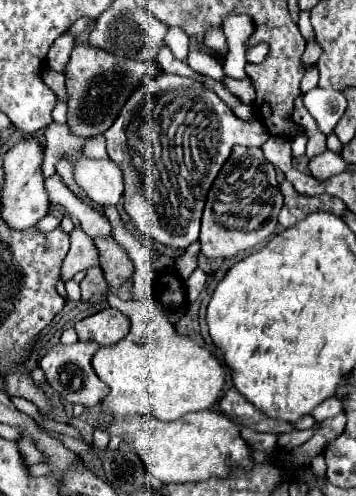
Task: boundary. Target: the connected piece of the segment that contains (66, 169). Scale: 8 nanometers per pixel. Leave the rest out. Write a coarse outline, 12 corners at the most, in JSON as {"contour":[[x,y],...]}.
{"contour":[[68,160],[56,164],[56,172],[68,184],[68,188],[80,198],[86,200],[86,192],[74,180],[74,166]]}

